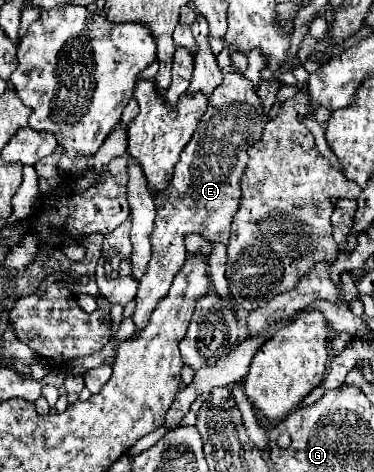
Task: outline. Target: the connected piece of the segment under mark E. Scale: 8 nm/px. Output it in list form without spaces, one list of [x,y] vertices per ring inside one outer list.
[[[226,73],[224,81],[210,95],[208,109],[174,167],[172,181],[162,193],[154,195],[156,223],[150,235],[152,257],[138,283],[134,311],[136,329],[148,323],[156,303],[168,293],[174,275],[184,265],[186,233],[198,233],[210,243],[228,243],[230,225],[240,205],[240,179],[244,165],[248,165],[248,149],[260,139],[266,123],[268,113],[260,107],[260,97],[252,81],[242,73]]]

